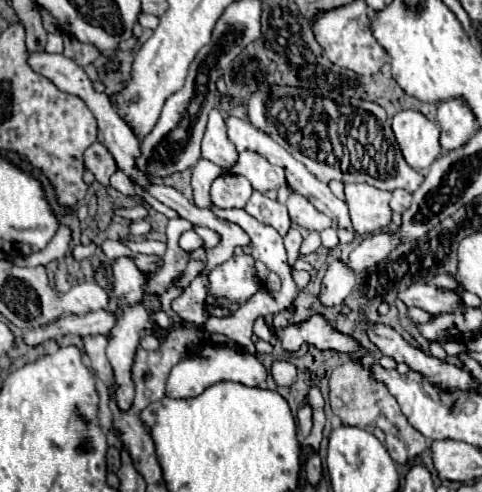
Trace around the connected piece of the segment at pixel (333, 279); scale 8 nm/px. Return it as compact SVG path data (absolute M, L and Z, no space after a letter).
M333 260L323 278L321 302L325 306L343 304L343 300L353 290L353 286L355 286L355 274L353 270L349 270L347 260Z

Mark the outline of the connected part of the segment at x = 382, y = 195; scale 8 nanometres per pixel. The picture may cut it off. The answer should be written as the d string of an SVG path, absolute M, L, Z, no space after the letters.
M345 184L345 202L349 206L353 228L359 234L381 232L391 222L391 192L369 184Z

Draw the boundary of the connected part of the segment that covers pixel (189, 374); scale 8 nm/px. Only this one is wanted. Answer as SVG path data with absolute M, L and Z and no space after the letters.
M205 342L201 350L189 358L183 358L177 366L173 366L167 380L167 396L169 398L193 398L199 396L205 388L229 380L245 386L259 386L267 378L267 368L257 360L257 356L249 354L237 346L217 346L213 342Z

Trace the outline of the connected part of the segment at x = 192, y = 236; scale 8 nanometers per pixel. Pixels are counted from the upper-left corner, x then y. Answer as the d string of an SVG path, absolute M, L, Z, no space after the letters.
M193 230L183 232L183 234L181 234L181 238L179 238L179 246L181 246L185 252L193 252L195 248L199 248L199 246L201 246L201 238L199 238Z

